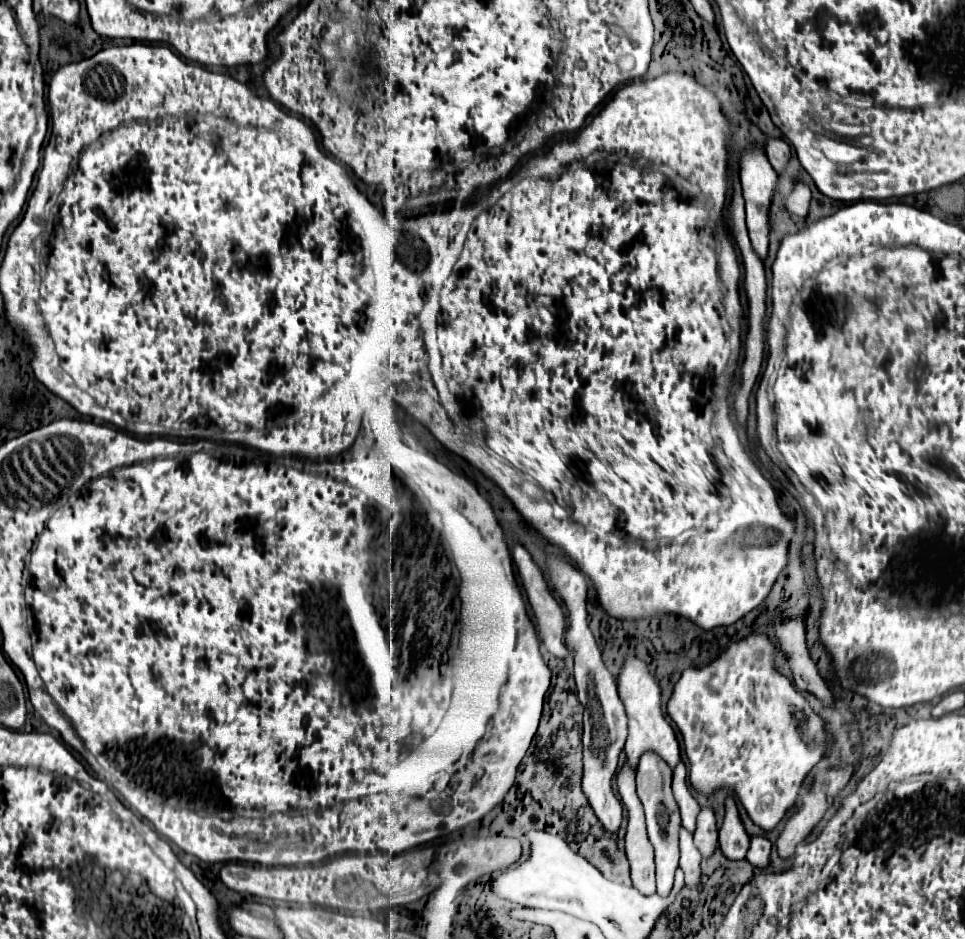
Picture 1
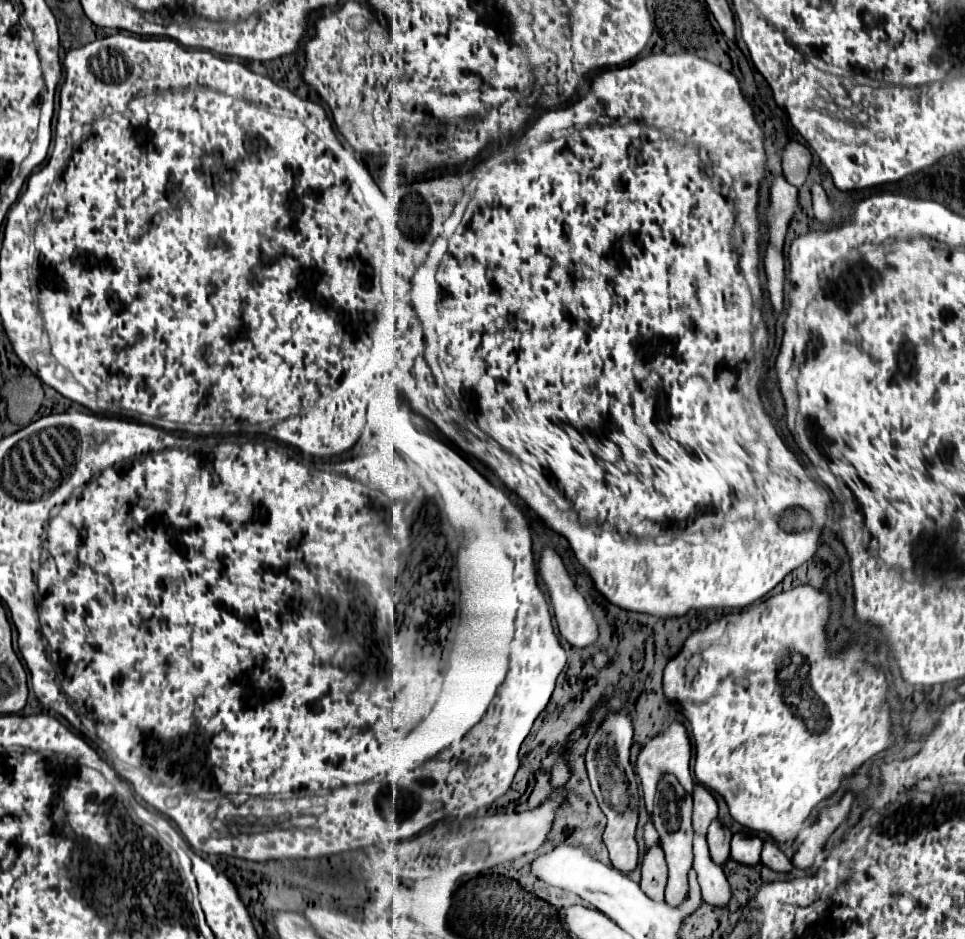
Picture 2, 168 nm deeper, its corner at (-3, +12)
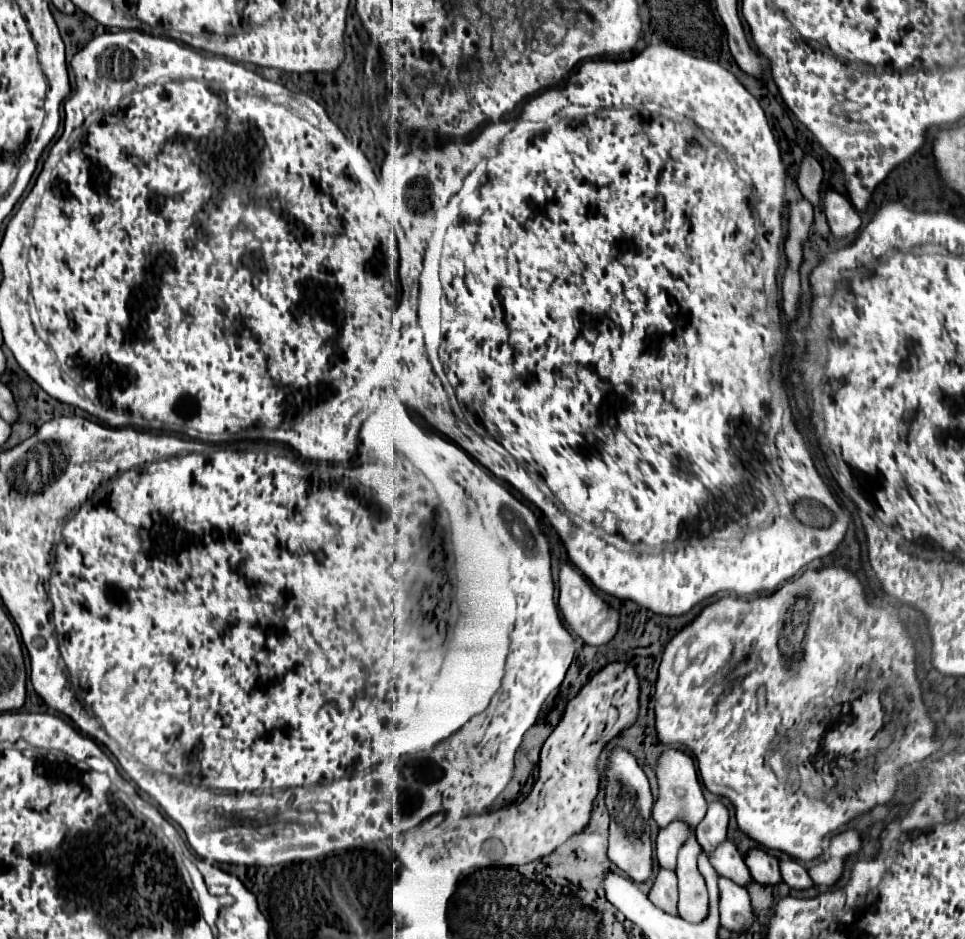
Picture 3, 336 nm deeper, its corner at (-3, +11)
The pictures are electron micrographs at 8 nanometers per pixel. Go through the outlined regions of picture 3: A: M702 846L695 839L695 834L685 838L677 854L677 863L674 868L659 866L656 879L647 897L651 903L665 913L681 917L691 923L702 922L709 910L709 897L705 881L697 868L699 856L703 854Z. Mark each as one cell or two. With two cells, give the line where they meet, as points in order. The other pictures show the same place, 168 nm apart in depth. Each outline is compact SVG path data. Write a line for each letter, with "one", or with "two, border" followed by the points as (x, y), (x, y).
A: two, border (673, 868), (676, 875), (677, 915)

